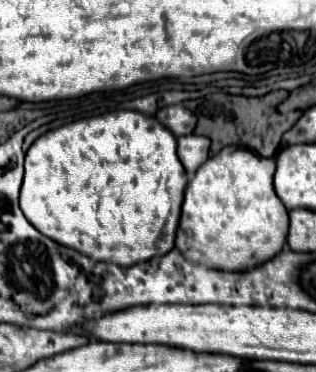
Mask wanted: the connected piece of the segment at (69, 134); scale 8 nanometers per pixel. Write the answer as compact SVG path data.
M115 111L47 131L29 147L21 211L45 237L95 257L95 261L129 267L173 249L185 185L187 175L177 157L177 137L155 117L139 111Z

